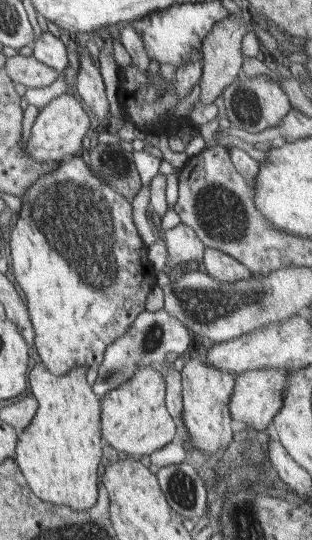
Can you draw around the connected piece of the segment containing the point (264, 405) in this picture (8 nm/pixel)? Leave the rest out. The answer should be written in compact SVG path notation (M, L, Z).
M268 367L267 369L254 369L238 374L228 403L232 419L245 423L246 427L251 427L257 432L267 429L267 425L274 420L283 407L286 375L289 372L290 369L270 369Z

